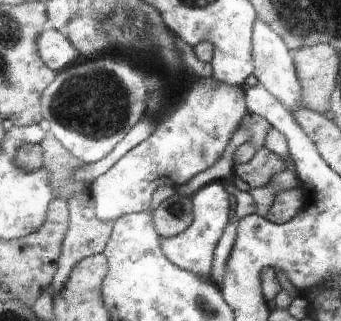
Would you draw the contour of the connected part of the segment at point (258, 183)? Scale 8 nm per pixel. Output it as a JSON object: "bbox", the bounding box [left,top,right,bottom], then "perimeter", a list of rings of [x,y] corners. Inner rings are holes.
{"bbox":[233,146,287,189],"perimeter":[[[262,146],[248,162],[236,164],[233,172],[250,189],[257,189],[267,187],[272,176],[286,168],[287,164],[277,154]]]}

